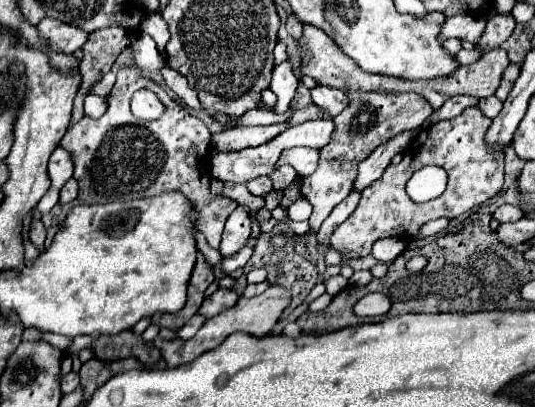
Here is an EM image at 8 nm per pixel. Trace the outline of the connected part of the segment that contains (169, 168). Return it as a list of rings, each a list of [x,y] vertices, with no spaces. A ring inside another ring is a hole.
[[[121,66],[117,74],[117,82],[107,96],[107,112],[99,118],[81,118],[73,124],[61,140],[61,146],[71,152],[75,174],[73,178],[79,182],[79,196],[61,206],[53,206],[51,212],[43,214],[43,224],[47,228],[45,250],[53,242],[53,236],[65,222],[69,208],[79,204],[107,204],[117,200],[135,200],[149,198],[161,194],[163,190],[179,190],[183,192],[191,204],[195,204],[197,212],[197,230],[205,234],[211,248],[219,248],[225,220],[237,208],[235,200],[225,196],[213,196],[209,192],[211,176],[209,176],[209,142],[211,134],[207,126],[193,114],[189,114],[181,104],[177,104],[163,86],[145,78],[137,68]],[[149,88],[153,90],[161,102],[167,106],[167,112],[153,122],[139,120],[133,116],[129,108],[129,100],[133,90]]]

